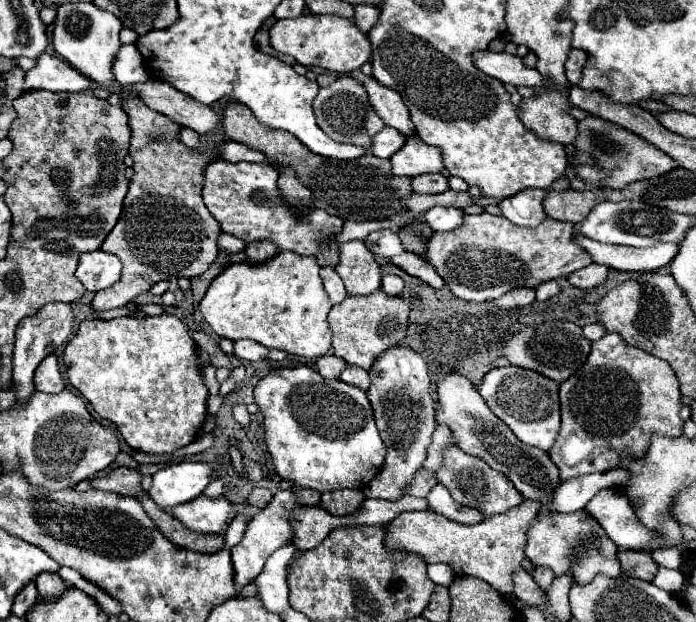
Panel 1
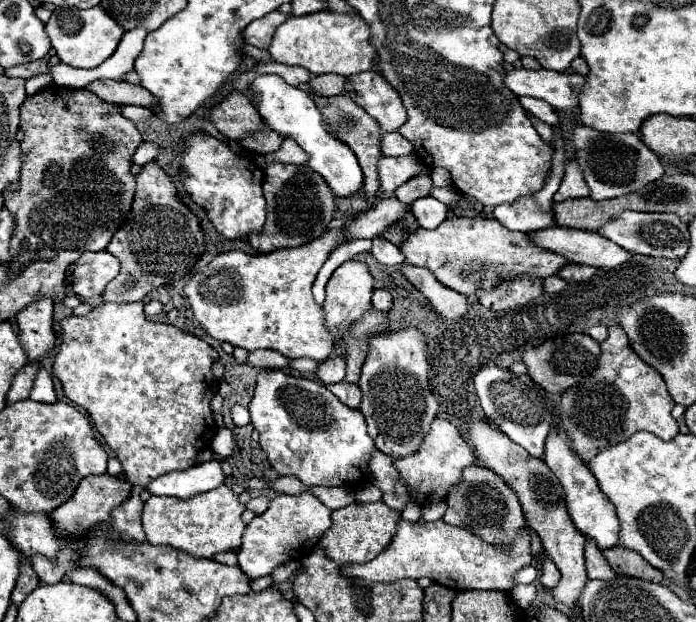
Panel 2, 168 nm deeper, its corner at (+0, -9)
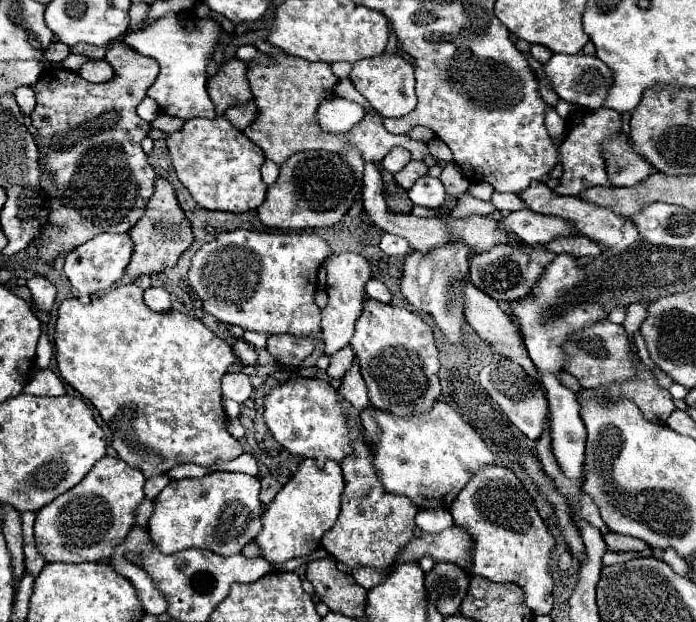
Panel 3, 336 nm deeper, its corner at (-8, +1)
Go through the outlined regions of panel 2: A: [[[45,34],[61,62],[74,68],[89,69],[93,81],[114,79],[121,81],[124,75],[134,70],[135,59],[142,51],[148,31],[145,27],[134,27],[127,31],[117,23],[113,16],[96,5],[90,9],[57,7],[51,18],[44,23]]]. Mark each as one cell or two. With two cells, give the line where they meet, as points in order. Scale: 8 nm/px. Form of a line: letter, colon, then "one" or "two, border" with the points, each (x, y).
A: two, border (125, 30), (120, 36), (120, 41), (114, 51), (99, 64), (89, 69)

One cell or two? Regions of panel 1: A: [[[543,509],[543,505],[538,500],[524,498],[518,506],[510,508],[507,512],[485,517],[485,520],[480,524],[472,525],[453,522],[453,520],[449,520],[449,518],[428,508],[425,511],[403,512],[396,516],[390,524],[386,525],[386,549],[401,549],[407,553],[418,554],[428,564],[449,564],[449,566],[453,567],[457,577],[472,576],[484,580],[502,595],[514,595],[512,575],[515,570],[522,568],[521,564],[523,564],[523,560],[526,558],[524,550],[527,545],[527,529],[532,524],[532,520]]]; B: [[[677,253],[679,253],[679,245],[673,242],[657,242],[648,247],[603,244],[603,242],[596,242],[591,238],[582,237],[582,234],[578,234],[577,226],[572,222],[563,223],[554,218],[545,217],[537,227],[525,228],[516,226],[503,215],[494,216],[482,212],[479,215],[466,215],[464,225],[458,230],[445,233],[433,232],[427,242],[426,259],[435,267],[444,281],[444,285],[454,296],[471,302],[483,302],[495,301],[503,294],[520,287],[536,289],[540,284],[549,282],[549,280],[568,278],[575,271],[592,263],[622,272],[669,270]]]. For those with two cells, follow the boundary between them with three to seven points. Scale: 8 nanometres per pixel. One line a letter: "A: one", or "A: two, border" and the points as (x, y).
A: one
B: two, border (577, 234), (574, 236), (574, 239), (586, 251), (593, 262)

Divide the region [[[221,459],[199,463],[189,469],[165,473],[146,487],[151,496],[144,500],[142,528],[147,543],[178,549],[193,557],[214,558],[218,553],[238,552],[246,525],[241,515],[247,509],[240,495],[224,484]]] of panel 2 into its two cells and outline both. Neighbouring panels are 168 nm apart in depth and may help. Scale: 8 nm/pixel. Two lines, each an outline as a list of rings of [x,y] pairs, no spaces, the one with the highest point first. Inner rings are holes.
[[[221,459],[199,463],[189,469],[165,473],[146,487],[152,495],[189,499],[198,493],[213,490],[224,484],[225,473],[221,469]]]
[[[229,484],[198,493],[189,499],[151,495],[144,500],[142,528],[147,543],[178,549],[193,557],[214,558],[218,553],[238,552],[246,525],[241,515],[247,509],[240,495],[231,491]]]

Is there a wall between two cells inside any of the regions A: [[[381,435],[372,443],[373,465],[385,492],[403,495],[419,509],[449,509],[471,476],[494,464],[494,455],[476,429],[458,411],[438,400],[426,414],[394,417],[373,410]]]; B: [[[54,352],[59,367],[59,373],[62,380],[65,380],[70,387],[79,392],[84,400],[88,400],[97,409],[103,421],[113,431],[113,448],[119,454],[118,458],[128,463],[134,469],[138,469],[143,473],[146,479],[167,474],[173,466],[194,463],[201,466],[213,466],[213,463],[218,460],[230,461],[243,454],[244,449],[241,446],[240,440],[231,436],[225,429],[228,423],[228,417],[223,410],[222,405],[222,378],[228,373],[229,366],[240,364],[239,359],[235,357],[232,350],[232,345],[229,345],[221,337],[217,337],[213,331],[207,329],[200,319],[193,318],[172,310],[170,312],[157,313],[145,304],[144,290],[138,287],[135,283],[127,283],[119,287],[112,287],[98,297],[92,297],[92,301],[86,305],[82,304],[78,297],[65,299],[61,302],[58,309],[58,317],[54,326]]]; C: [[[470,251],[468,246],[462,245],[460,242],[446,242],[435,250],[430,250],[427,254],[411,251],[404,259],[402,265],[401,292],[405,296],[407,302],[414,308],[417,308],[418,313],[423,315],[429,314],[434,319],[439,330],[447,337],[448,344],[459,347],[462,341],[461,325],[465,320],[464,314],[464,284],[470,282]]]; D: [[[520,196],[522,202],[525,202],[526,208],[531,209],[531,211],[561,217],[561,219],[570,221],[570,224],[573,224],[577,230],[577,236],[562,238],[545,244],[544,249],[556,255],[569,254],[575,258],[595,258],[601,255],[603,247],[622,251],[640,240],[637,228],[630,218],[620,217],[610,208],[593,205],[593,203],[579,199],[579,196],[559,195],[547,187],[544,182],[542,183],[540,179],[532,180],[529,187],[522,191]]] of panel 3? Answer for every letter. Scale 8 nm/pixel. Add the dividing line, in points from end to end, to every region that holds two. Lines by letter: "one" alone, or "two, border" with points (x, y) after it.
A: one
B: one
C: one
D: two, border (578, 234), (584, 234), (589, 239), (595, 240), (602, 247)

